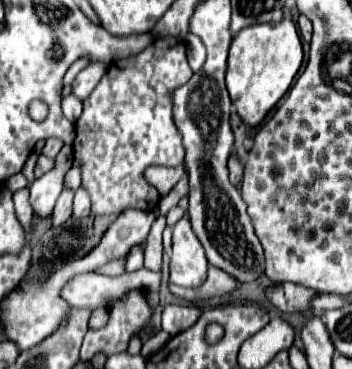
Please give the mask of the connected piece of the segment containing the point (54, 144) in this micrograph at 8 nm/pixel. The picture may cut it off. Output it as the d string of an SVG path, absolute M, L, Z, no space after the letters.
M47 139L47 141L45 141L45 147L41 149L41 155L55 159L55 155L59 153L61 147L63 147L63 141L59 141L59 139Z

